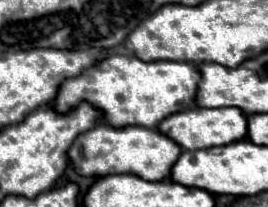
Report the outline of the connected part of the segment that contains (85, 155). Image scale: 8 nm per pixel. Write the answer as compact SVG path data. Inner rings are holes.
M100 122L92 130L80 134L68 152L74 164L74 170L80 176L108 176L108 174L130 172L130 174L142 176L144 180L170 178L170 170L176 164L180 154L182 154L182 148L158 130L144 128L144 126L114 128L106 122L104 124Z

